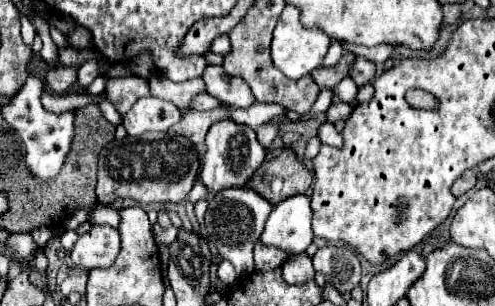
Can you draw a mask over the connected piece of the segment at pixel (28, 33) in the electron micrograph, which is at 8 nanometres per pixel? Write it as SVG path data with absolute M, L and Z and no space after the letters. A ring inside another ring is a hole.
M21 16L21 36L23 36L23 42L27 42L29 46L33 46L33 38L37 36L33 24L29 22L27 16Z

